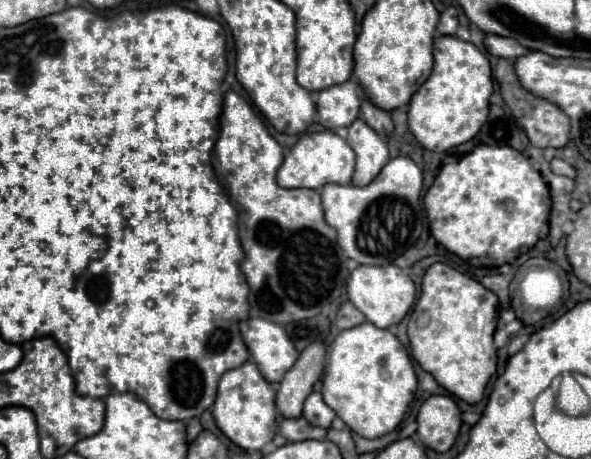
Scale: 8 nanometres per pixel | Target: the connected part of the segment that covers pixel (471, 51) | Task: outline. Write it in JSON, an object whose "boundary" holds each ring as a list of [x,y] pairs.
{"boundary":[[[438,36],[434,40],[432,74],[408,104],[408,128],[426,150],[446,152],[472,140],[480,132],[488,118],[490,94],[492,70],[486,56],[472,42],[456,36]]]}

